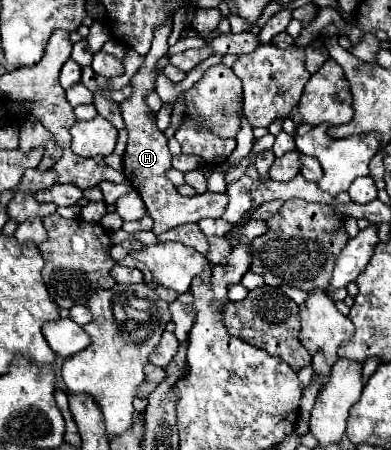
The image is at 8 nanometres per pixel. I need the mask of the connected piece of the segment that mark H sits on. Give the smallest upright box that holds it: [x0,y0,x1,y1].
[121,19,227,235]

